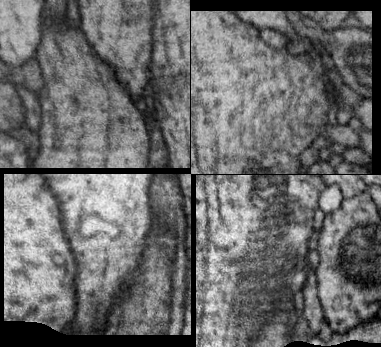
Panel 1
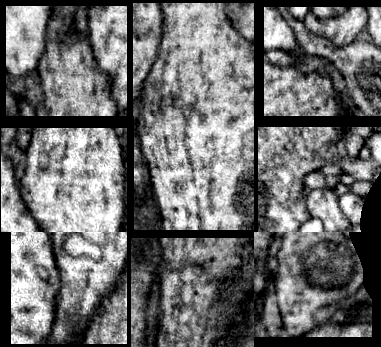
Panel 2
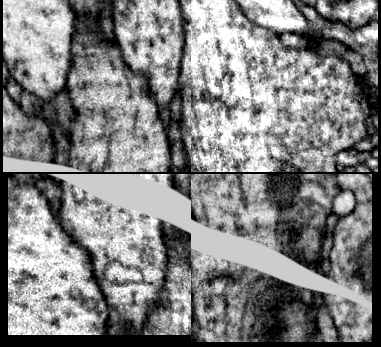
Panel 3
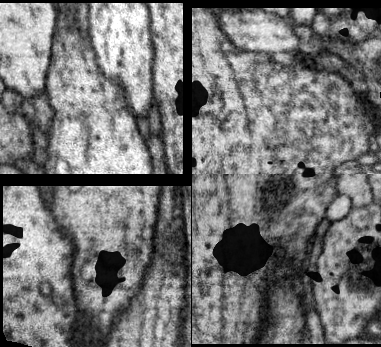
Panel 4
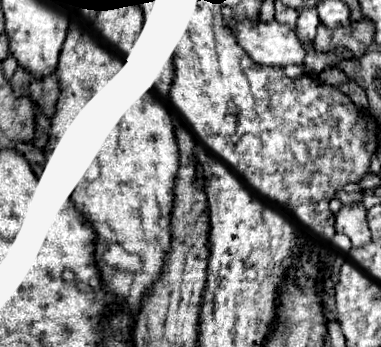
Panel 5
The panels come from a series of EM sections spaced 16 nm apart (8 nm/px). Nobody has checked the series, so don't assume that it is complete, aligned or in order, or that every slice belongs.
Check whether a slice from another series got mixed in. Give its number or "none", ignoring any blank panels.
none

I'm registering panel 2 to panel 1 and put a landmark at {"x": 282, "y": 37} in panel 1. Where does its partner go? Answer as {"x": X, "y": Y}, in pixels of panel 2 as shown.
{"x": 289, "y": 58}

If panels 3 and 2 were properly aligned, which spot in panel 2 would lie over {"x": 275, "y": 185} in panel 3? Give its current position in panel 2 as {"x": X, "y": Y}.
{"x": 245, "y": 192}

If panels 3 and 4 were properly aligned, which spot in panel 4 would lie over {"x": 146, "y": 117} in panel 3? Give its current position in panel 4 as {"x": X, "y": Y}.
{"x": 124, "y": 130}

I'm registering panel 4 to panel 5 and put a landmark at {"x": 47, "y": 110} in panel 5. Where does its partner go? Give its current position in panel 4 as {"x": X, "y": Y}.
{"x": 45, "y": 130}

